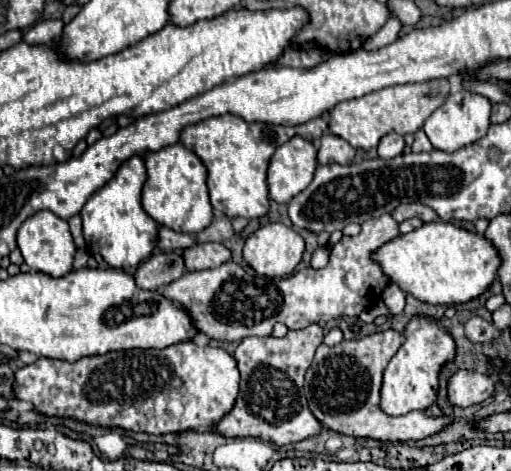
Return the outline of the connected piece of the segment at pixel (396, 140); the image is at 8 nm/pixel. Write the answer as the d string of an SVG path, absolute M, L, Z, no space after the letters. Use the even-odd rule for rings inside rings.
M396 132L386 134L378 144L378 156L380 158L394 158L396 154L402 154L404 150L404 138Z

